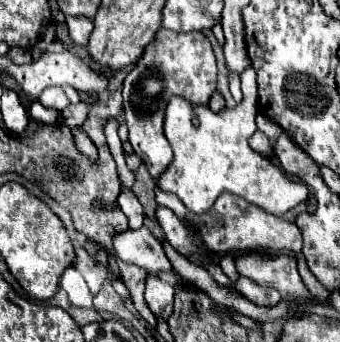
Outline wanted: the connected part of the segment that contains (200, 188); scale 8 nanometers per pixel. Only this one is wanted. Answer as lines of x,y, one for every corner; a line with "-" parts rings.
248,67
240,75
240,79
244,93
242,103
236,105
234,109
222,109
220,113
204,109
200,113
198,127
192,125
194,109
184,99
174,97
166,107
164,135
174,149
174,161
158,177
158,189
178,195
180,201
186,205
186,209
190,209
192,213
200,215
208,211
226,189
274,215
282,215
308,199
310,191
304,187
304,183
294,183
294,179
272,167
270,161
264,161
264,157
256,155
250,149
248,139
256,131
254,117
258,113
254,69

